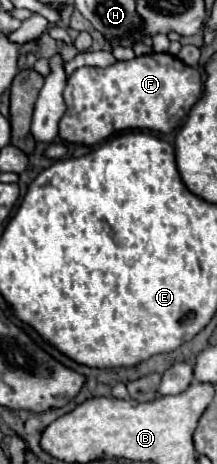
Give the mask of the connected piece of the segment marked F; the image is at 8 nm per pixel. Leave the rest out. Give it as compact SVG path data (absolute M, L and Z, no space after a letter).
M143 54L129 62L115 62L107 68L79 68L65 86L67 112L59 122L59 136L79 144L99 144L111 134L139 128L169 134L177 128L189 108L201 96L201 74L169 54Z

